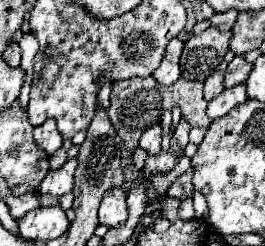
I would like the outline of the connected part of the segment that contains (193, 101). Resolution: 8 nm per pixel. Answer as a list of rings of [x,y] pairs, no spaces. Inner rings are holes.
[[[133,77],[133,79],[117,81],[117,83],[113,83],[113,89],[111,89],[111,107],[109,107],[107,113],[109,113],[109,119],[111,119],[117,135],[125,143],[125,147],[129,151],[135,151],[143,131],[149,129],[149,127],[159,125],[161,115],[165,111],[171,111],[173,107],[181,109],[185,121],[191,127],[209,127],[211,125],[211,121],[205,113],[207,101],[203,97],[203,83],[187,81],[183,77],[177,83],[169,85],[169,87],[157,83],[153,77]]]

